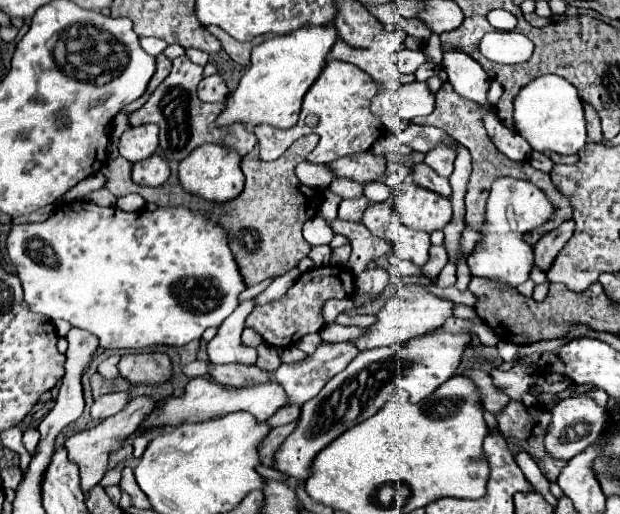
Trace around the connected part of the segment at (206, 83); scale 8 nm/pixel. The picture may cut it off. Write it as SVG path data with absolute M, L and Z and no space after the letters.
M213 74L213 76L207 76L201 80L197 94L199 94L201 102L225 102L229 88L219 74Z

